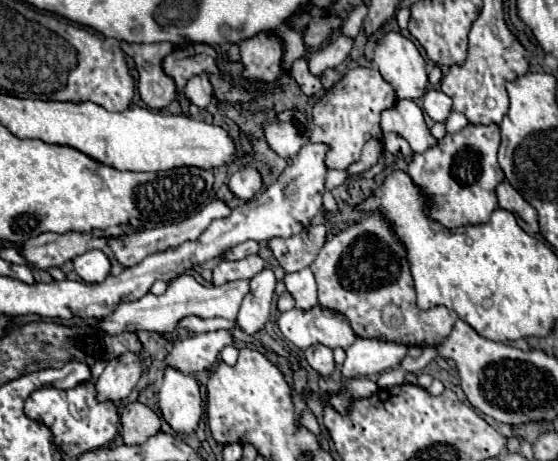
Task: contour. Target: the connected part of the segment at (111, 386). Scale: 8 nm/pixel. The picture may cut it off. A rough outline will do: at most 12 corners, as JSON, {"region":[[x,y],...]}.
{"region":[[141,353],[111,359],[97,399],[127,399],[143,373]]}

